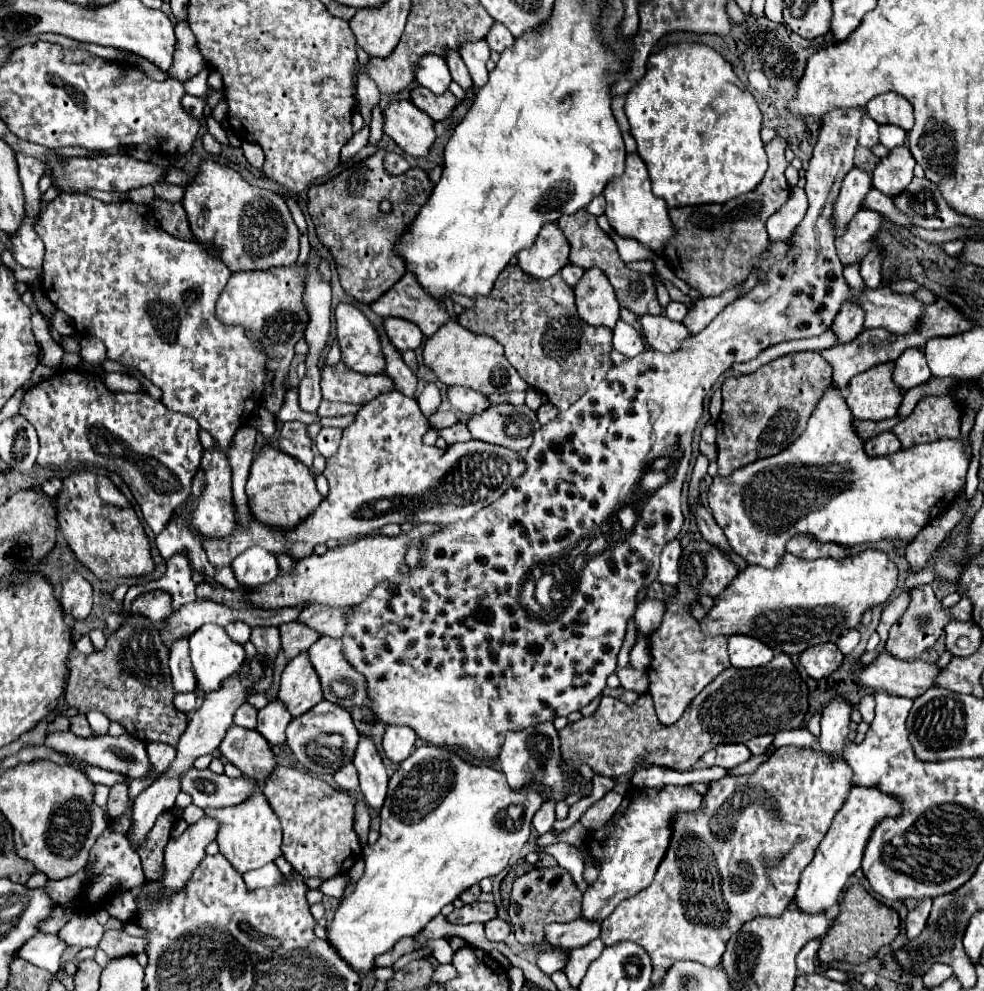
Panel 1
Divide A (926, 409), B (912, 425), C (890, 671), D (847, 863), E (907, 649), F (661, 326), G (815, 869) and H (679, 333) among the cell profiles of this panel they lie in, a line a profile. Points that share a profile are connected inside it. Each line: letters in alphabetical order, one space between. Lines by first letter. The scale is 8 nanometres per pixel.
A B
C
D G
E
F H

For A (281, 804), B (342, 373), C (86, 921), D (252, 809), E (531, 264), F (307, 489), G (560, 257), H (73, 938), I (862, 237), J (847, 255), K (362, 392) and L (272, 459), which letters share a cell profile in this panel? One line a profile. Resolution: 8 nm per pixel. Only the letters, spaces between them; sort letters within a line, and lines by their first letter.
A
B K
C H
D
E G
F L
I J

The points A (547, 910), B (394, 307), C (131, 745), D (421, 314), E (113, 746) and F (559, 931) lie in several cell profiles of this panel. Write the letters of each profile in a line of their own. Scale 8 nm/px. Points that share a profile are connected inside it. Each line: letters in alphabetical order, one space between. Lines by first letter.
A
B D
C E
F

